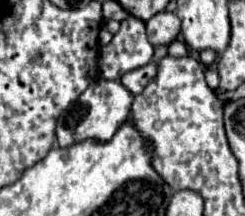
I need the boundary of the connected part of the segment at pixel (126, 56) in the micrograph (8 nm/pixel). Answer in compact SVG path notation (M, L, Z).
M129 16L121 30L101 48L99 70L107 80L119 80L125 72L141 68L153 60L153 46L145 36L145 22Z

